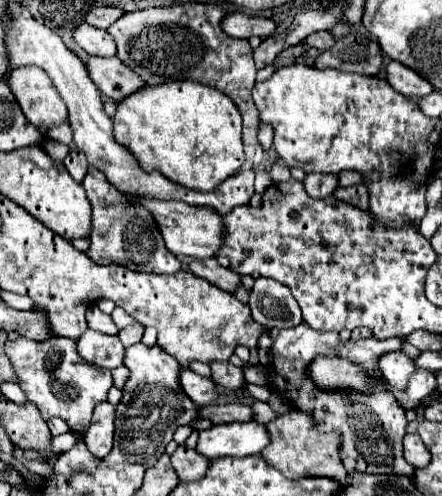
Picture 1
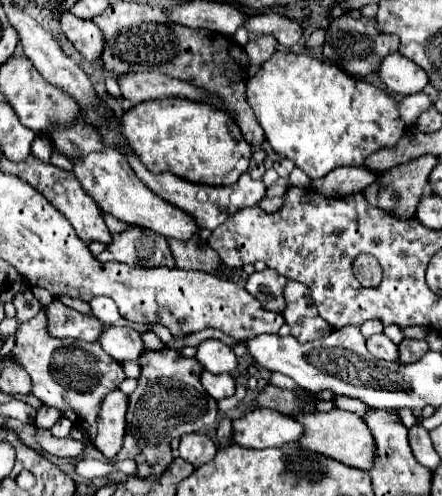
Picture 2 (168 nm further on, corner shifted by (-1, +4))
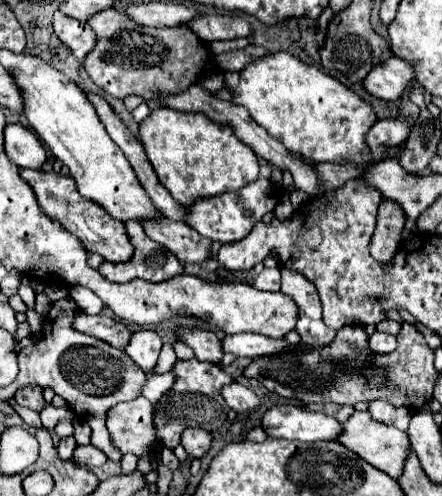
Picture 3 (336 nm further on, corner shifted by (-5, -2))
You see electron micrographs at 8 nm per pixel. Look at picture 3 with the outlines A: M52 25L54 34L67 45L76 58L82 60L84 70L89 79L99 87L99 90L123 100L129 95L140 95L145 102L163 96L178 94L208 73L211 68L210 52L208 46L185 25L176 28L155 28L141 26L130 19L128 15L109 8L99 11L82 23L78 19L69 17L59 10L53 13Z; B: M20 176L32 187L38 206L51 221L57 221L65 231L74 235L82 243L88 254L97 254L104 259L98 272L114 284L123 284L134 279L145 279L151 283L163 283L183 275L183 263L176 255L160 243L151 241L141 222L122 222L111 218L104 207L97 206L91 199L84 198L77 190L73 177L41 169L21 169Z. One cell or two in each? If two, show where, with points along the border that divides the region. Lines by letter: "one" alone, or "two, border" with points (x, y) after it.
A: two, border (87, 22), (94, 32), (95, 44), (82, 60)
B: two, border (125, 222), (127, 237), (134, 249), (132, 255), (127, 261), (104, 262)

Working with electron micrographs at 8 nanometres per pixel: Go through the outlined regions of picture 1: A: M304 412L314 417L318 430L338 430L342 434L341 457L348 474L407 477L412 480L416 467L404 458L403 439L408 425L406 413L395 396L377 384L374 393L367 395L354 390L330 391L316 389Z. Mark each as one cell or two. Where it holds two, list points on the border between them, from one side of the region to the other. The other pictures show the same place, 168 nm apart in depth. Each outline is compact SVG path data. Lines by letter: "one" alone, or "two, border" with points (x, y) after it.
A: one

